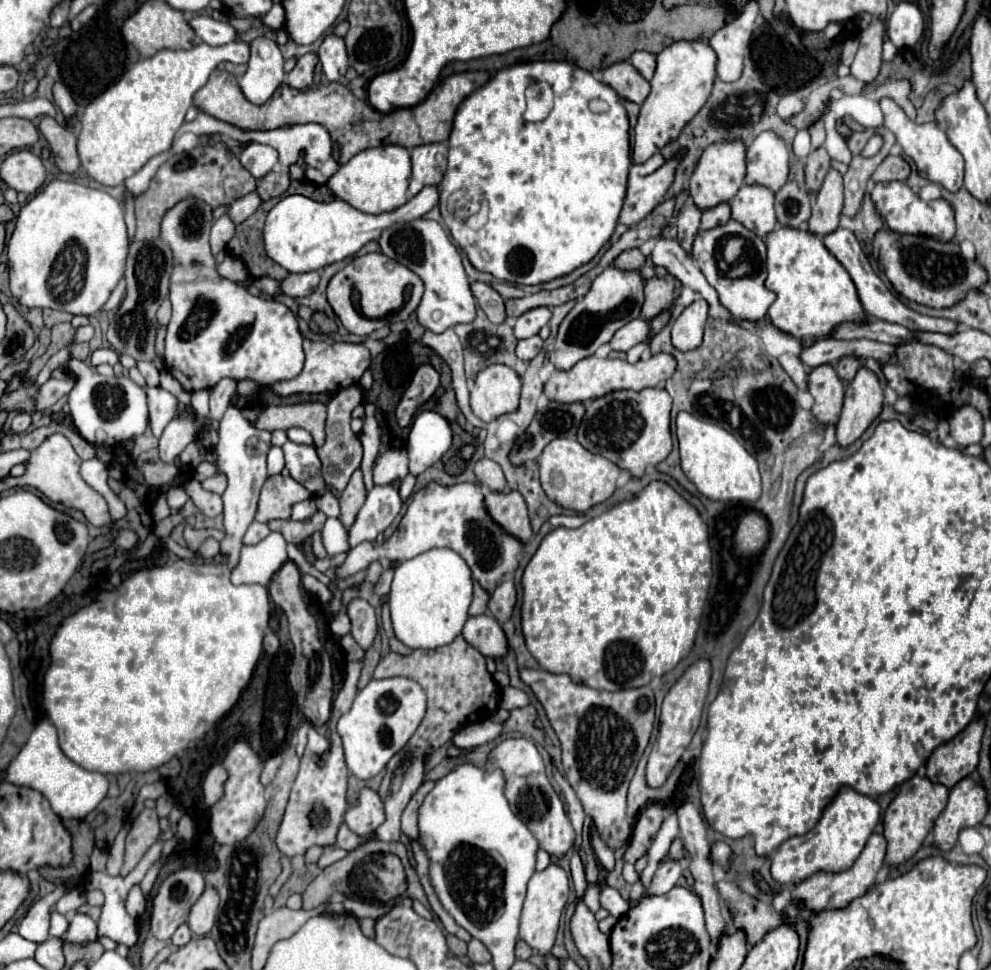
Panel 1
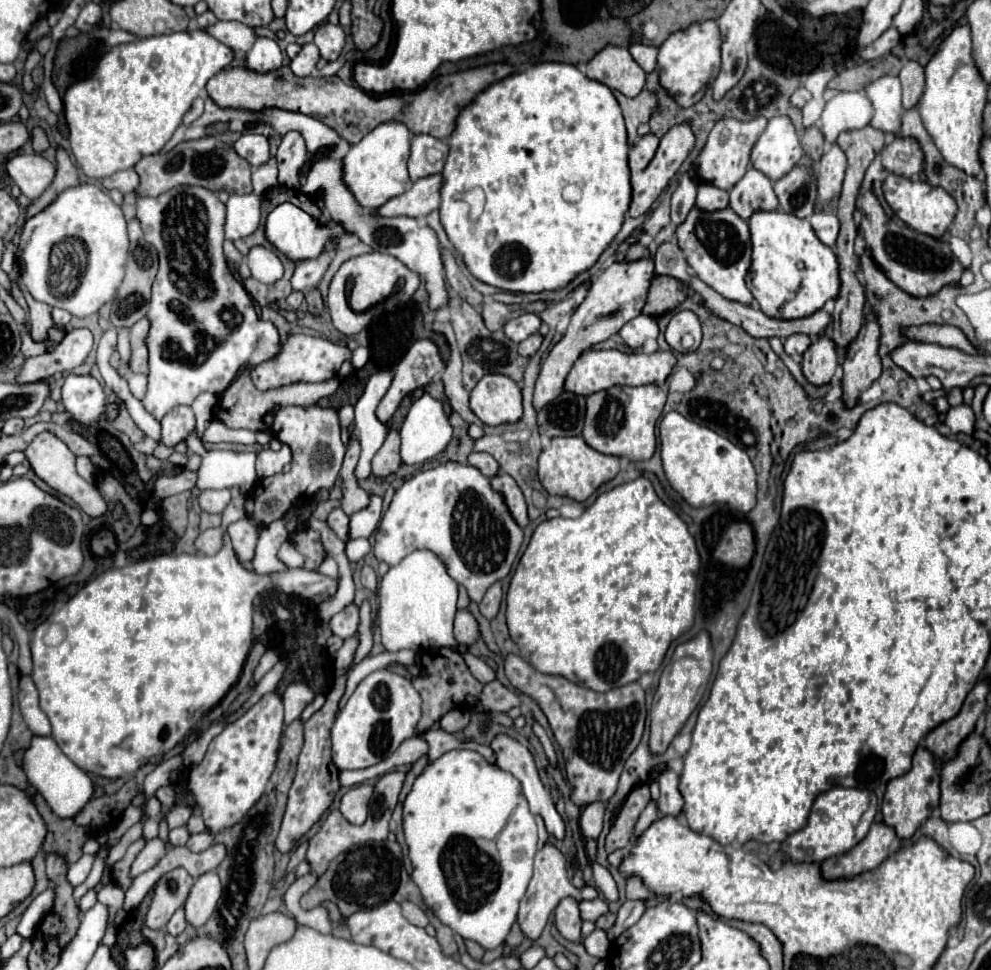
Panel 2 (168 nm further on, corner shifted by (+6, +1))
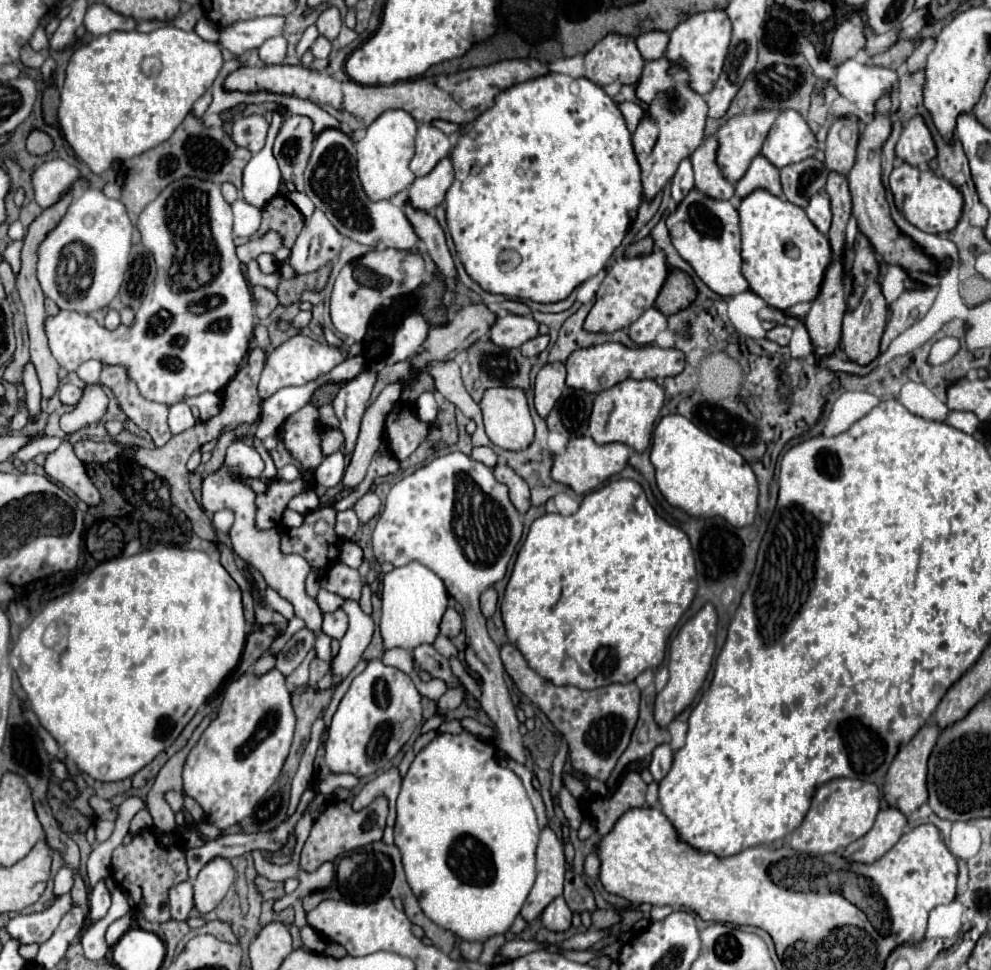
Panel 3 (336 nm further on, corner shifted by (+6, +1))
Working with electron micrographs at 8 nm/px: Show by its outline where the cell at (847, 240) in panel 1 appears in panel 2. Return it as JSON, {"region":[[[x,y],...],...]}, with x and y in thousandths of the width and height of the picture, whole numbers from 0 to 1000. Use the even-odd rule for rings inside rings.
{"region":[[[839,213],[822,218],[816,224],[816,230],[828,251],[832,251],[835,255],[843,255],[843,246],[847,244],[847,226]]]}

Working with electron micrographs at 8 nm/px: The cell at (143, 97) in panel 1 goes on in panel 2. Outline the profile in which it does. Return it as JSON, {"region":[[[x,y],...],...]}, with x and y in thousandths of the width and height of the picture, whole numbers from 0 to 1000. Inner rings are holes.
{"region":[[[203,30],[138,40],[106,55],[94,77],[74,86],[64,100],[78,170],[88,182],[104,185],[136,172],[142,162],[160,158],[207,86],[233,63],[233,48]]]}

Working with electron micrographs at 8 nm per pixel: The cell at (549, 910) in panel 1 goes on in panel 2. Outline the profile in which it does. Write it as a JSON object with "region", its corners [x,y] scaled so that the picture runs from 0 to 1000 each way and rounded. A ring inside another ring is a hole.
{"region":[[[552,869],[546,877],[542,877],[538,904],[536,904],[536,908],[534,908],[534,914],[532,914],[530,925],[526,927],[524,947],[522,947],[526,960],[530,962],[532,968],[540,970],[540,968],[546,966],[554,943],[560,939],[560,935],[564,933],[564,929],[566,929],[568,925],[579,925],[583,929],[598,928],[603,925],[603,920],[599,914],[591,912],[586,916],[582,916],[573,903],[572,894],[573,889],[570,881],[568,881],[564,875],[560,875],[558,871]]]}

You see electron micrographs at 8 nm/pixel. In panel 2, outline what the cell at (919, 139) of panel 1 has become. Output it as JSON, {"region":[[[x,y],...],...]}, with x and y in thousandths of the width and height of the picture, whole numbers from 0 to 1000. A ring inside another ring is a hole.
{"region":[[[893,77],[887,79],[885,84],[877,86],[873,90],[875,100],[881,106],[881,123],[879,123],[879,131],[889,133],[891,137],[901,137],[907,139],[909,135],[909,88],[905,79]]]}

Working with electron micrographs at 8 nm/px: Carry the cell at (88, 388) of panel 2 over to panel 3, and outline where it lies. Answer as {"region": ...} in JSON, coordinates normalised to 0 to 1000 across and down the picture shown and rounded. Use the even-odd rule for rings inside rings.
{"region":[[[64,395],[62,399],[60,399],[60,411],[62,411],[62,415],[64,418],[78,418],[78,413],[82,411],[82,401],[80,399],[76,399],[76,397],[72,397],[72,395]]]}

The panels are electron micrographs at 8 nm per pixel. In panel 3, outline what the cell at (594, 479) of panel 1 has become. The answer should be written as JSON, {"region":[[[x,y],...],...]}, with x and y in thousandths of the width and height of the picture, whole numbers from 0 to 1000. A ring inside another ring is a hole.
{"region":[[[580,451],[574,455],[574,461],[568,469],[560,469],[556,490],[560,496],[574,500],[580,508],[590,510],[600,502],[608,500],[617,490],[629,486],[633,475],[635,475],[635,461],[631,457],[602,459],[596,451]]]}

